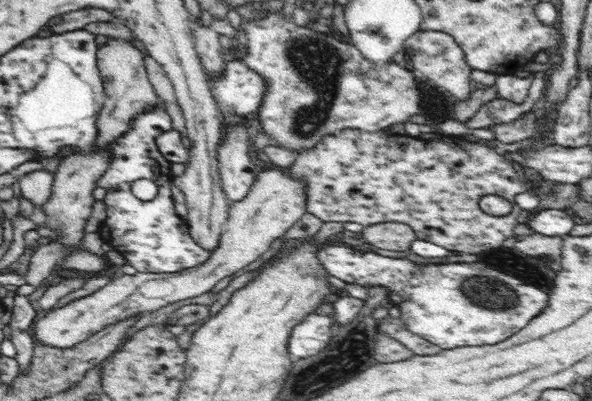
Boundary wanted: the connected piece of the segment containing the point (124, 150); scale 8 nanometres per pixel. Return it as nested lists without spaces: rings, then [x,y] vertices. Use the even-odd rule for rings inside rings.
[[[163,102],[136,114],[136,117],[130,122],[129,130],[126,130],[110,146],[109,168],[96,182],[96,186],[101,186],[101,188],[107,190],[102,200],[106,206],[107,217],[102,222],[101,229],[98,232],[102,235],[104,242],[110,244],[117,252],[120,252],[126,260],[126,264],[136,268],[138,273],[176,273],[185,269],[192,269],[194,266],[207,262],[212,253],[212,251],[201,248],[191,238],[186,221],[177,215],[175,211],[173,197],[171,196],[171,180],[174,177],[170,169],[172,163],[165,160],[165,157],[159,151],[159,147],[157,147],[157,143],[155,143],[155,138],[159,134],[170,130],[173,130],[173,123],[171,123],[171,117],[169,117]],[[142,178],[159,183],[157,196],[149,202],[139,200],[131,190],[131,183]]]

